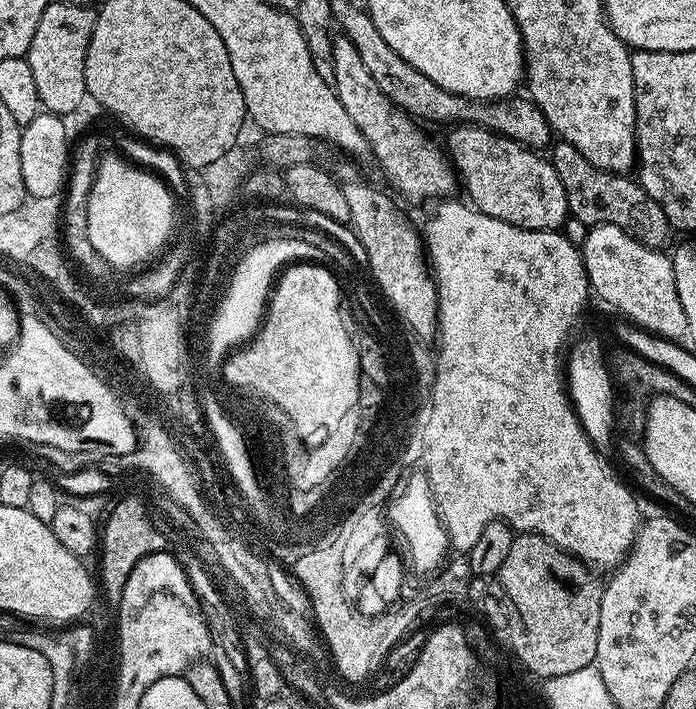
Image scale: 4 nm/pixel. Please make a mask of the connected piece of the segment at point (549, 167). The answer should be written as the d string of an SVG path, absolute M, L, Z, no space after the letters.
M464 122L448 136L446 155L455 171L459 183L468 191L467 199L480 211L498 218L502 222L510 222L519 228L542 230L543 228L559 229L569 219L566 190L562 190L562 178L554 170L551 159L544 160L539 151L525 148L516 140L503 136L500 132L492 132L488 128L473 126Z

